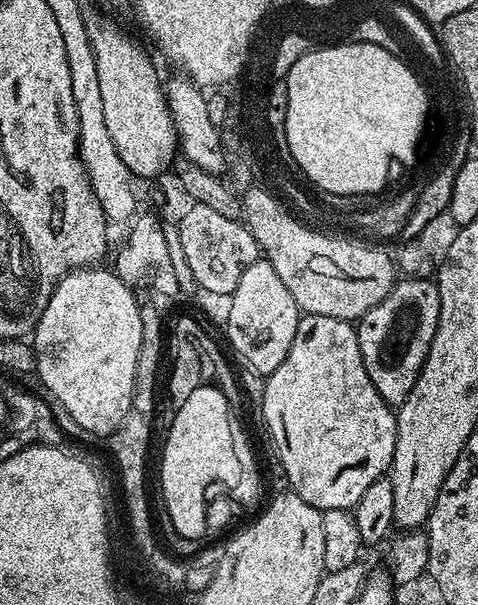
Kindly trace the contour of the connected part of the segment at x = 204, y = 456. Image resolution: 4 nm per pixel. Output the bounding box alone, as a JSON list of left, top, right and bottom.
[162,390,236,542]

